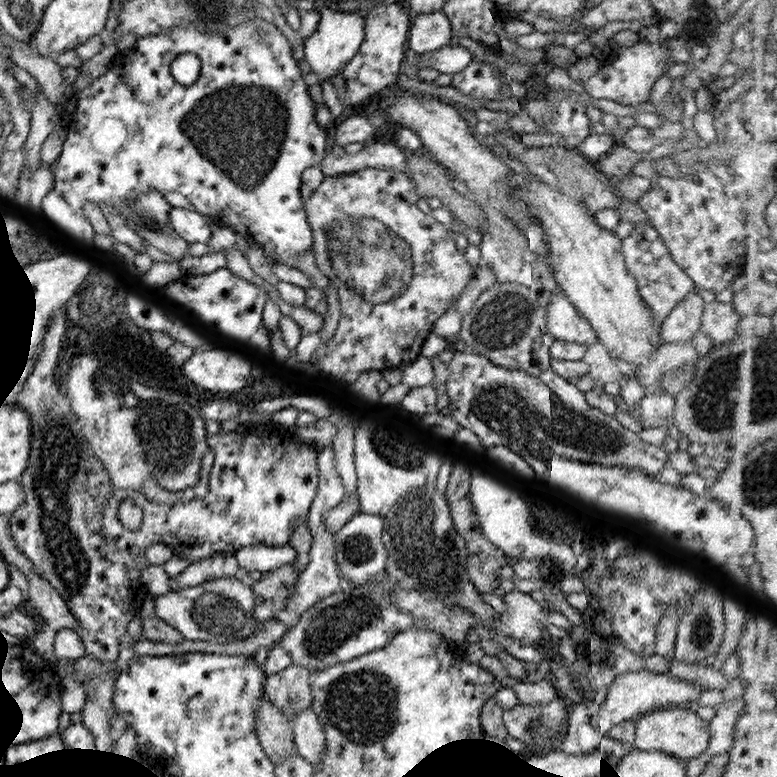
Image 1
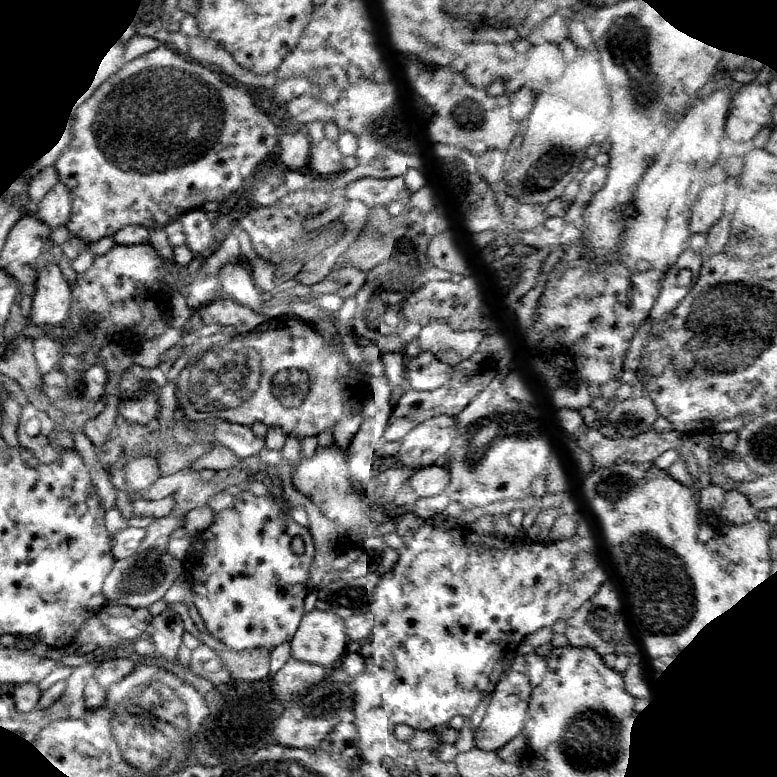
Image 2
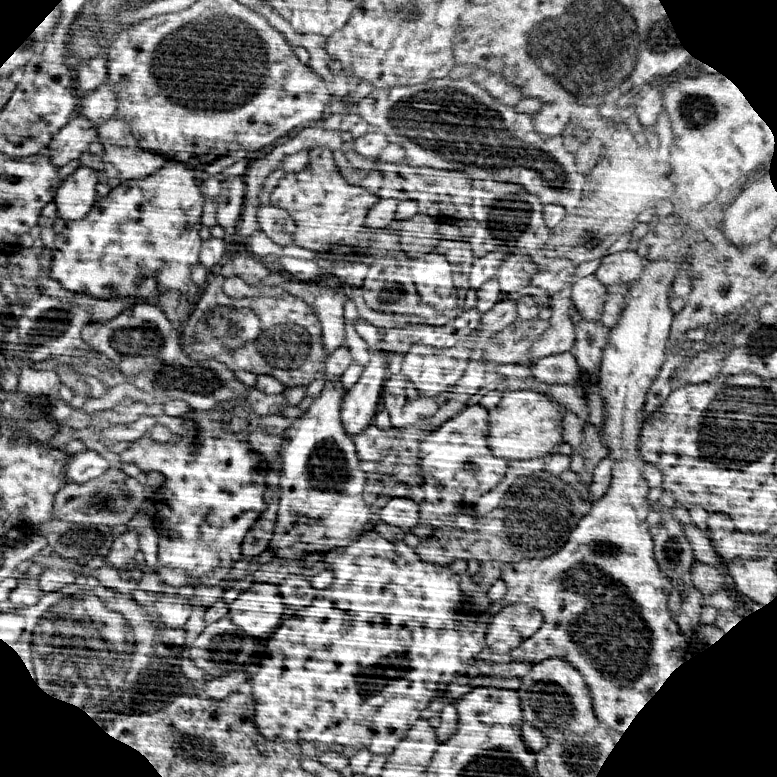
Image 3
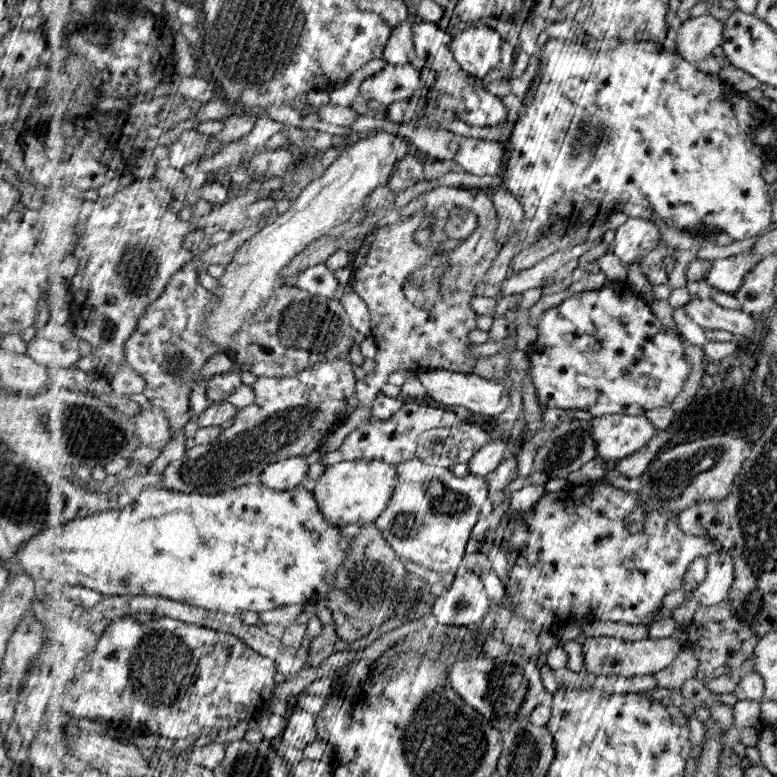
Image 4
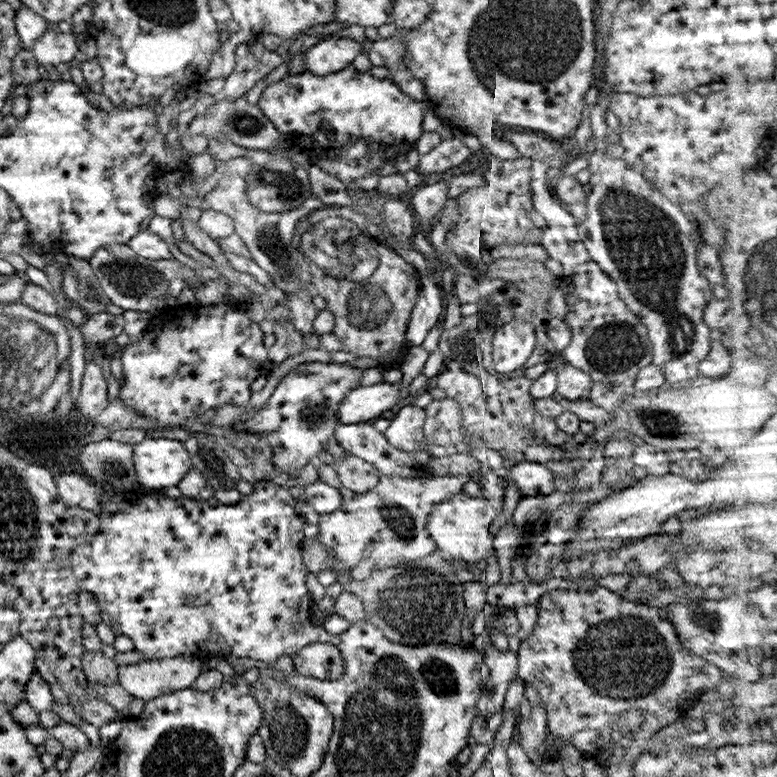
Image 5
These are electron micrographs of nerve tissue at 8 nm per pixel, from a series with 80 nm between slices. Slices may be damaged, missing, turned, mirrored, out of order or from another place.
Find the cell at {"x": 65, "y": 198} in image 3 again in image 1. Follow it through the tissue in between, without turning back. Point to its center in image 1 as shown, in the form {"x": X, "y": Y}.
{"x": 336, "y": 40}

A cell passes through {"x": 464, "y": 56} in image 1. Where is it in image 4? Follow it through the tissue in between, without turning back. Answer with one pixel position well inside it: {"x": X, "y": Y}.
{"x": 394, "y": 84}

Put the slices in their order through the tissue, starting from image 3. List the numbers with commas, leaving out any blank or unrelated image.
3, 5, 2, 4, 1

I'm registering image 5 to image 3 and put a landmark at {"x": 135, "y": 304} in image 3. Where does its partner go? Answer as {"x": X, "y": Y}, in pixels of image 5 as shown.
{"x": 295, "y": 166}

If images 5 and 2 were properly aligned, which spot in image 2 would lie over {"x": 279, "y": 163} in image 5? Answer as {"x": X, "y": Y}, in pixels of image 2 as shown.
{"x": 118, "y": 391}

